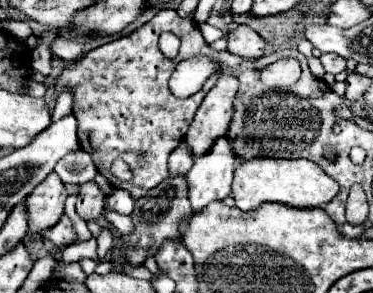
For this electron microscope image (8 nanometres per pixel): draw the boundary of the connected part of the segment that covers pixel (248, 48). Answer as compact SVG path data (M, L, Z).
M240 25L238 29L228 33L228 53L238 55L242 59L254 61L264 55L266 41L248 25Z

